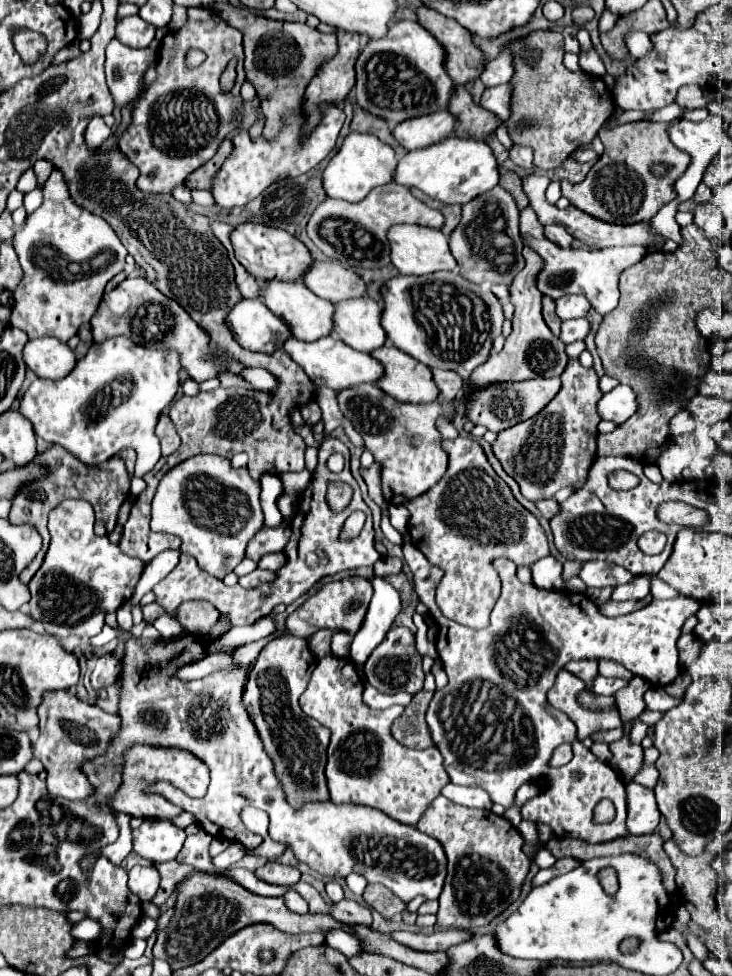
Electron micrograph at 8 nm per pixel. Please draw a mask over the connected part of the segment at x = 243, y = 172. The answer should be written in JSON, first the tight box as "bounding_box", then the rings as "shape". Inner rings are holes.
{"bounding_box":[212,105,344,207],"shape":[[[322,105],[322,109],[324,109],[324,119],[322,119],[320,127],[316,127],[316,131],[312,135],[308,135],[306,139],[300,139],[300,127],[304,123],[304,115],[296,115],[296,113],[286,115],[286,125],[274,143],[268,143],[262,137],[252,143],[248,137],[248,131],[242,129],[232,139],[234,141],[232,155],[226,159],[224,167],[216,175],[216,181],[212,187],[212,195],[214,195],[216,203],[220,207],[246,205],[276,179],[302,175],[304,171],[310,171],[312,167],[316,167],[324,157],[328,157],[330,151],[336,147],[338,133],[344,125],[344,113],[342,113],[342,109],[328,107],[328,105]]]}

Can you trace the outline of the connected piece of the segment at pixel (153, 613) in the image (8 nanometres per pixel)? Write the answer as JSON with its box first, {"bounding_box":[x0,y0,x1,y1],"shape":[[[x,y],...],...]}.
{"bounding_box":[142,603,166,623],"shape":[[[150,603],[150,605],[142,605],[142,615],[144,615],[144,621],[147,623],[154,622],[158,617],[164,615],[166,609],[158,603]]]}

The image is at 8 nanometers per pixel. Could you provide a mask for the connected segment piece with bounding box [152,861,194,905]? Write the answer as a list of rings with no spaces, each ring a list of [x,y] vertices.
[[[178,861],[156,865],[156,869],[160,871],[160,877],[162,877],[160,889],[152,899],[156,905],[164,905],[168,901],[168,897],[174,893],[174,889],[178,887],[178,883],[182,883],[194,871],[190,865],[180,865]]]

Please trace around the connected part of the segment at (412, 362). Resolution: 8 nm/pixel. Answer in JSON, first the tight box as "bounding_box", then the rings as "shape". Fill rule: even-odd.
{"bounding_box":[372,347,440,403],"shape":[[[380,347],[380,351],[372,351],[372,357],[380,359],[384,363],[384,379],[380,379],[378,387],[388,391],[388,395],[392,395],[396,401],[402,403],[434,403],[440,395],[440,389],[434,383],[434,375],[432,369],[420,361],[416,361],[414,357],[406,355],[404,351],[396,349],[396,347]]]}

